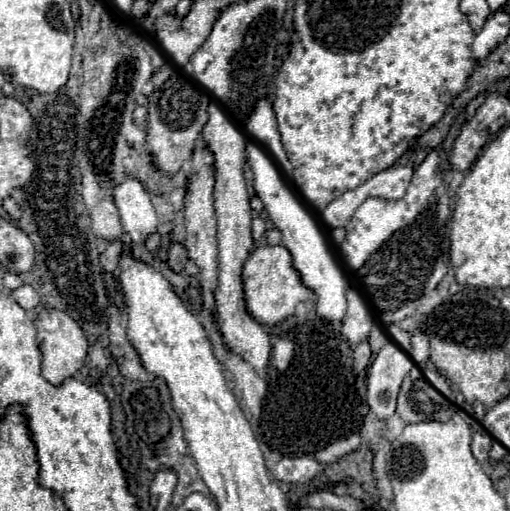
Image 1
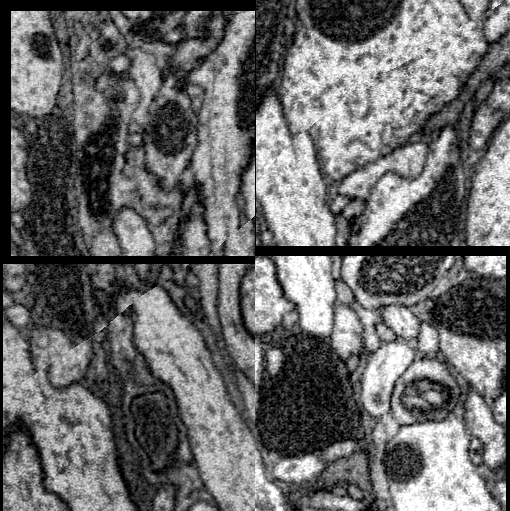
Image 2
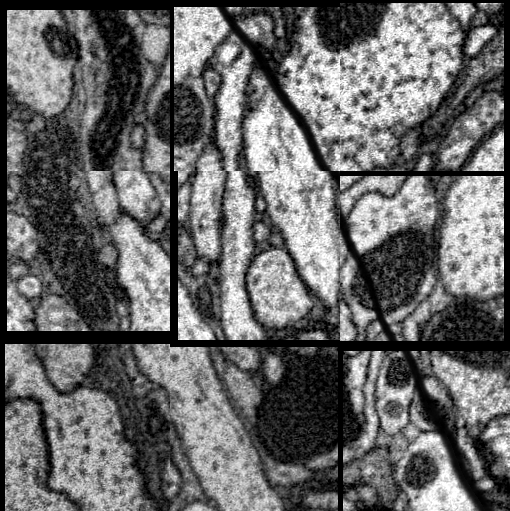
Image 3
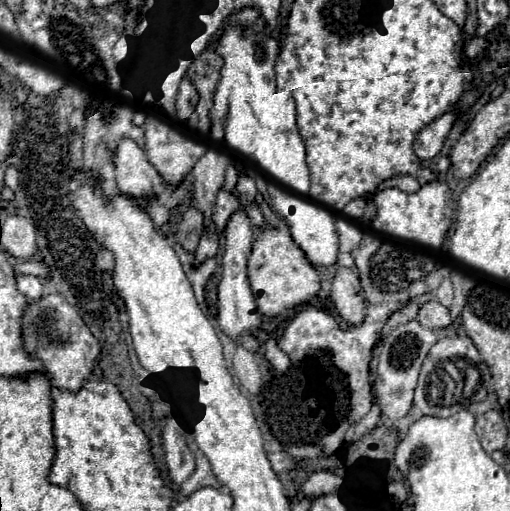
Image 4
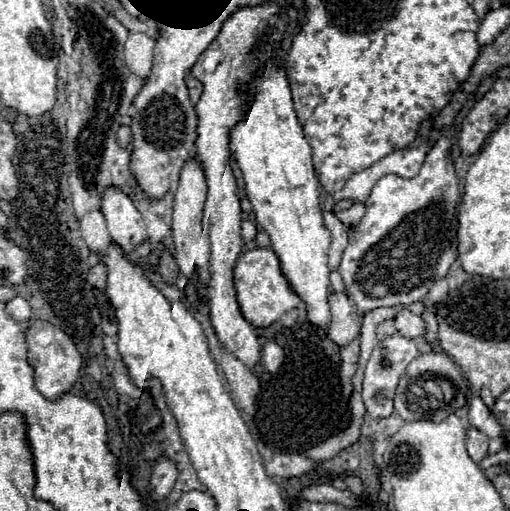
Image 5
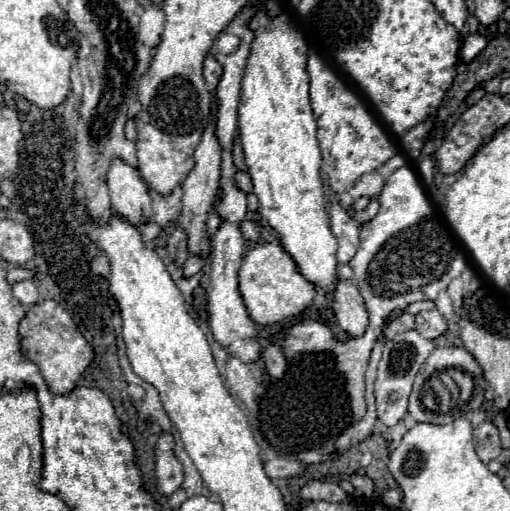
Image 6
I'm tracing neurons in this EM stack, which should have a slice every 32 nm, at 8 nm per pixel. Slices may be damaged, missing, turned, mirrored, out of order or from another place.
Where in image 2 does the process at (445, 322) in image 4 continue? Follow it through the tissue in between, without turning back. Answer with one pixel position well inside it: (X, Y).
(400, 319)

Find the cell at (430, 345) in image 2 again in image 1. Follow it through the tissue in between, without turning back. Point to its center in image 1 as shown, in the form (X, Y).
(420, 341)

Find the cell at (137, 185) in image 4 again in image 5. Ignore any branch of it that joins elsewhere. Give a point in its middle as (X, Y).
(126, 226)

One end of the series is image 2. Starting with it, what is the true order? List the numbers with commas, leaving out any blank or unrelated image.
2, 1, 5, 3, 6, 4

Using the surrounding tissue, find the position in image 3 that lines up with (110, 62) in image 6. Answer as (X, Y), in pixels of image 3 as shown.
(114, 74)

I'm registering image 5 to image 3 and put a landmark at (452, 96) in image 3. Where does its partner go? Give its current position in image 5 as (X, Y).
(467, 80)

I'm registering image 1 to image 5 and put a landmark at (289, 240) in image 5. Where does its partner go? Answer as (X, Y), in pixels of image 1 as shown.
(303, 233)

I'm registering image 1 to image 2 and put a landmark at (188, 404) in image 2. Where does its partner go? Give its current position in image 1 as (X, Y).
(185, 395)

